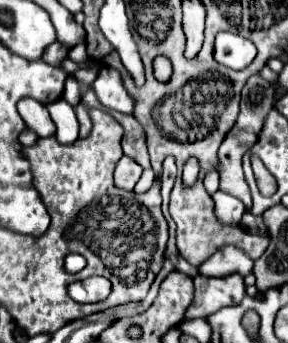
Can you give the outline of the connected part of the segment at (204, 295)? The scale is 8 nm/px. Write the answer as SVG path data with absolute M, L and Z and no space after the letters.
M238 273L226 277L194 277L194 299L186 309L184 319L206 319L222 307L238 305L246 297L244 277Z

